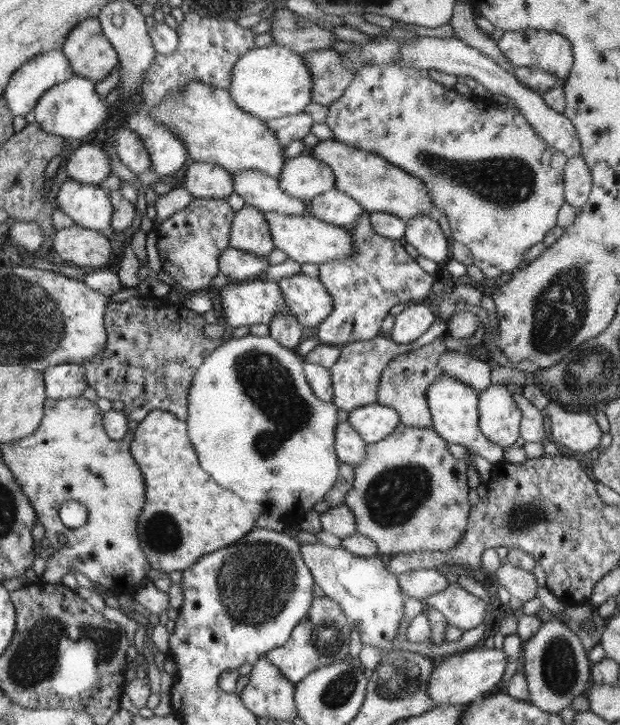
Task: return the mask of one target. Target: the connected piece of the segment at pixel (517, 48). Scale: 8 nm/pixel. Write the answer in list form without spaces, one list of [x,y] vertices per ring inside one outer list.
[[[524,28],[516,31],[504,31],[497,42],[498,49],[504,58],[514,67],[532,67],[545,71],[558,81],[566,83],[573,68],[573,51],[569,40],[565,36],[552,30]]]

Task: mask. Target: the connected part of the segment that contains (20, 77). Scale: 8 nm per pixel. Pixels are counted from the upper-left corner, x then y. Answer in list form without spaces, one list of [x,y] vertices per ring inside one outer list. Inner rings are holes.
[[[50,50],[27,61],[13,72],[3,99],[14,116],[31,112],[46,90],[74,76],[68,58],[62,50]]]

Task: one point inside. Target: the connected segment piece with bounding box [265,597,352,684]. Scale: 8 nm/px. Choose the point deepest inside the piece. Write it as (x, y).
(321, 638)

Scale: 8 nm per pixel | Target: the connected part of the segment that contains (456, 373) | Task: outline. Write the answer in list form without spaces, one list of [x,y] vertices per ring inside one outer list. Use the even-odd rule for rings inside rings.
[[[452,351],[444,354],[438,365],[442,367],[443,375],[458,379],[478,392],[491,385],[490,372],[493,363],[484,361],[478,355]]]

